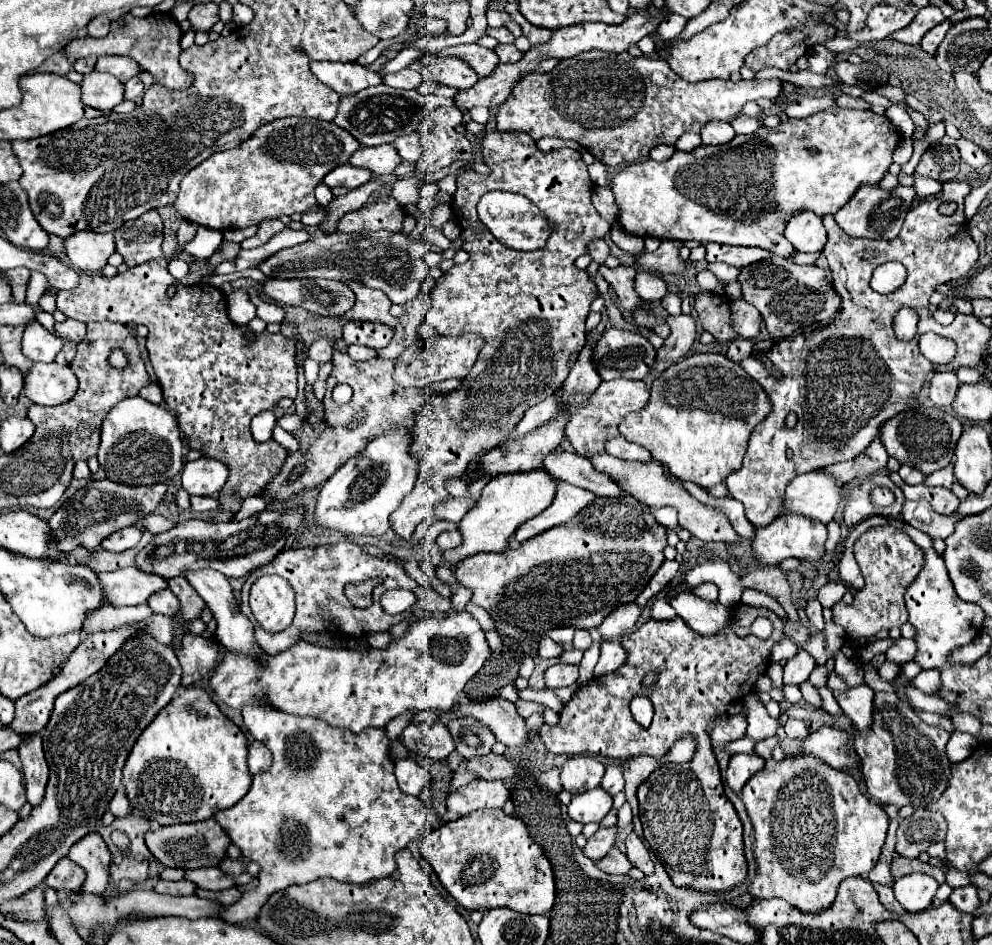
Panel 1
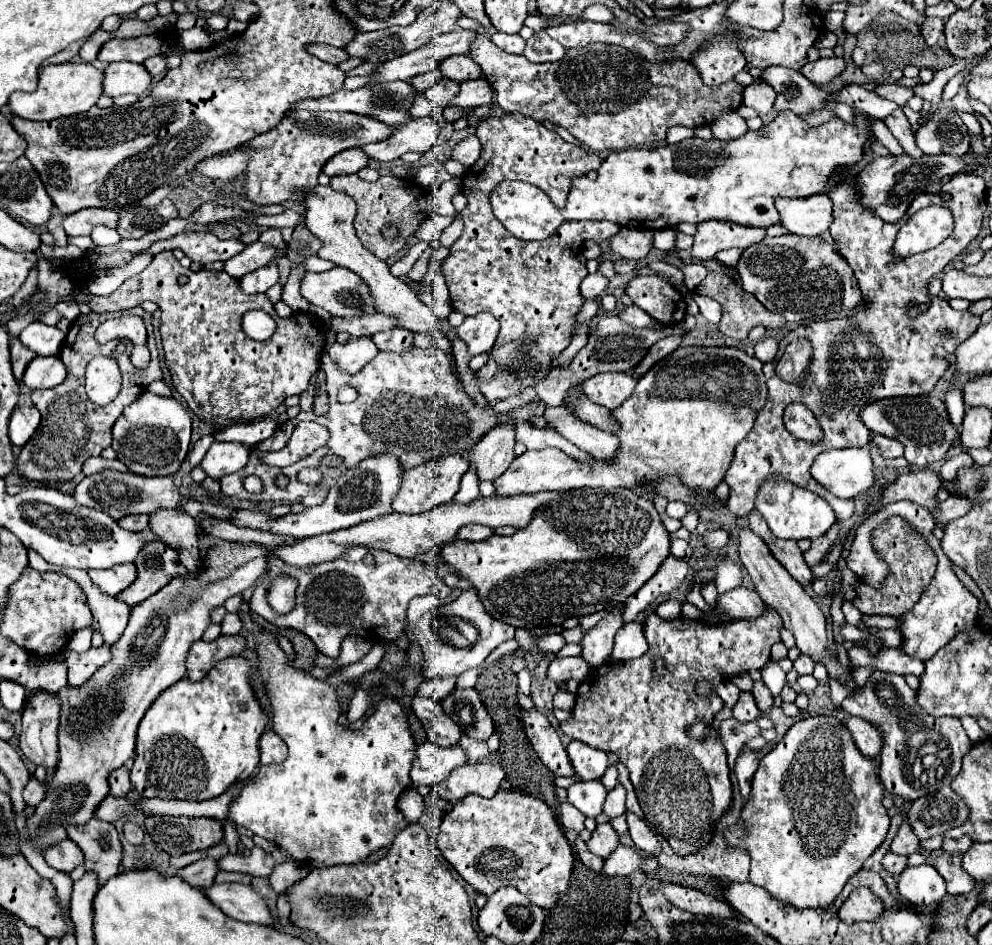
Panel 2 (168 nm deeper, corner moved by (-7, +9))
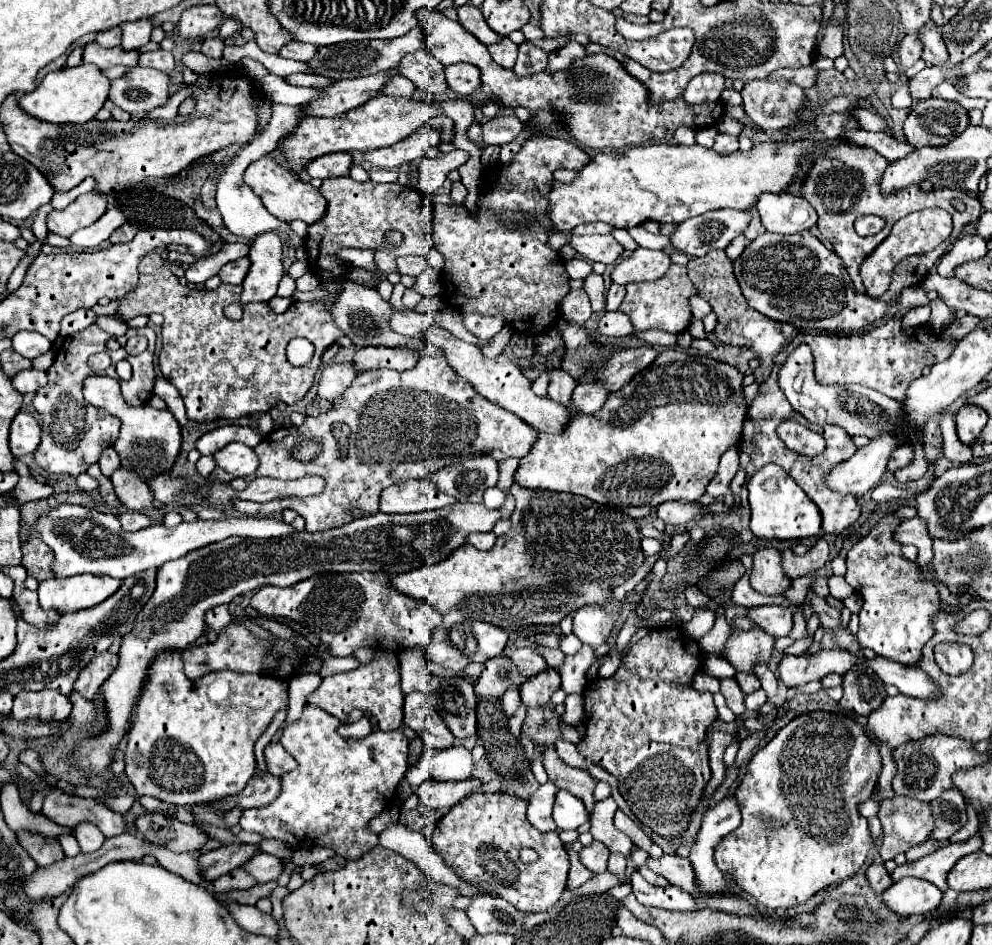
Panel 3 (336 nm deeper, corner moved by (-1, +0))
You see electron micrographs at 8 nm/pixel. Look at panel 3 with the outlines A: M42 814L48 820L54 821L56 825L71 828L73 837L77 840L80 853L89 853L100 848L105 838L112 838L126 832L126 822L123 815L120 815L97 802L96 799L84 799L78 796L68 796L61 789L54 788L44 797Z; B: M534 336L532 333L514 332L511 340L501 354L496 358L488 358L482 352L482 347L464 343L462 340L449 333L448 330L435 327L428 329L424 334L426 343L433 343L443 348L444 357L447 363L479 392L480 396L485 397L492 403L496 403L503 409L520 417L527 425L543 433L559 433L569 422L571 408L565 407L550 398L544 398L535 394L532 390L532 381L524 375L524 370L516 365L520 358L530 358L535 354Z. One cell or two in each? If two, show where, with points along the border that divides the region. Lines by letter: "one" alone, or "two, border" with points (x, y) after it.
A: two, border (71, 828), (75, 824), (82, 822), (93, 823), (106, 837)
B: one

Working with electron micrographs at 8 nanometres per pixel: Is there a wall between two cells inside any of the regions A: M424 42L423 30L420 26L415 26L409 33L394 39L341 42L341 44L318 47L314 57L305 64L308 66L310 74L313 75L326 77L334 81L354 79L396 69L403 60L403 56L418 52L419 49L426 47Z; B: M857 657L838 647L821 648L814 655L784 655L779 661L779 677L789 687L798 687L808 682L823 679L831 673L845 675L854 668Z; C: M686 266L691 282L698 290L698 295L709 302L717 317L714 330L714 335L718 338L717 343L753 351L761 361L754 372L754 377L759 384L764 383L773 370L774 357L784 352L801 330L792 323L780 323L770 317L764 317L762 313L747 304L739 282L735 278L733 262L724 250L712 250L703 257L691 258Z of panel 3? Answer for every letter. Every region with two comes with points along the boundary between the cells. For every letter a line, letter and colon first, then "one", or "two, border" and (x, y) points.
A: one
B: one
C: one

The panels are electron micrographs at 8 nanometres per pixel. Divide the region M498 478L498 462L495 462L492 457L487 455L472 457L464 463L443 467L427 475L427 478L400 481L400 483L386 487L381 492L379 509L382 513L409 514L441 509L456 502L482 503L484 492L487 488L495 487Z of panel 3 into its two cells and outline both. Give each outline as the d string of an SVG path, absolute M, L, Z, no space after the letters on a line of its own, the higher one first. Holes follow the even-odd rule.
M472 457L458 465L448 465L427 475L436 488L455 497L459 503L482 503L487 488L495 487L499 478L498 462L492 457Z
M417 478L386 487L381 492L379 509L388 514L422 513L455 503L455 497L442 493L430 479Z

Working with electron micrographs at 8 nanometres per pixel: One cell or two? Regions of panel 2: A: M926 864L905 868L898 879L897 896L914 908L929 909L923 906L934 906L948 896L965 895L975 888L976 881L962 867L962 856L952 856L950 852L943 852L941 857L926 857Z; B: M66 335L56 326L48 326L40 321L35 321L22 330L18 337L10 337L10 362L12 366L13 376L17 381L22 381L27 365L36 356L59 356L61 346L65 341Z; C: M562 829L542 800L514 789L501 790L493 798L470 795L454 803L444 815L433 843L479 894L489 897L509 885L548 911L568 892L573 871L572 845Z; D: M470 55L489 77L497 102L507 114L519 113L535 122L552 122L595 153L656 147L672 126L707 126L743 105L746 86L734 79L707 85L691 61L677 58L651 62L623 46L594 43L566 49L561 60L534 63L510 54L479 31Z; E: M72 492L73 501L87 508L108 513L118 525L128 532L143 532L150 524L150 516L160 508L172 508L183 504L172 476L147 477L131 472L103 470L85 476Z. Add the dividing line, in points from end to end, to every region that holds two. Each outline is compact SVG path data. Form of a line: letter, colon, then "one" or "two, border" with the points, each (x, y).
A: two, border (927, 863), (944, 879), (946, 894)
B: two, border (18, 336), (27, 346), (37, 355)
C: one
D: one
E: two, border (149, 517), (144, 513), (132, 513), (124, 515), (118, 521)

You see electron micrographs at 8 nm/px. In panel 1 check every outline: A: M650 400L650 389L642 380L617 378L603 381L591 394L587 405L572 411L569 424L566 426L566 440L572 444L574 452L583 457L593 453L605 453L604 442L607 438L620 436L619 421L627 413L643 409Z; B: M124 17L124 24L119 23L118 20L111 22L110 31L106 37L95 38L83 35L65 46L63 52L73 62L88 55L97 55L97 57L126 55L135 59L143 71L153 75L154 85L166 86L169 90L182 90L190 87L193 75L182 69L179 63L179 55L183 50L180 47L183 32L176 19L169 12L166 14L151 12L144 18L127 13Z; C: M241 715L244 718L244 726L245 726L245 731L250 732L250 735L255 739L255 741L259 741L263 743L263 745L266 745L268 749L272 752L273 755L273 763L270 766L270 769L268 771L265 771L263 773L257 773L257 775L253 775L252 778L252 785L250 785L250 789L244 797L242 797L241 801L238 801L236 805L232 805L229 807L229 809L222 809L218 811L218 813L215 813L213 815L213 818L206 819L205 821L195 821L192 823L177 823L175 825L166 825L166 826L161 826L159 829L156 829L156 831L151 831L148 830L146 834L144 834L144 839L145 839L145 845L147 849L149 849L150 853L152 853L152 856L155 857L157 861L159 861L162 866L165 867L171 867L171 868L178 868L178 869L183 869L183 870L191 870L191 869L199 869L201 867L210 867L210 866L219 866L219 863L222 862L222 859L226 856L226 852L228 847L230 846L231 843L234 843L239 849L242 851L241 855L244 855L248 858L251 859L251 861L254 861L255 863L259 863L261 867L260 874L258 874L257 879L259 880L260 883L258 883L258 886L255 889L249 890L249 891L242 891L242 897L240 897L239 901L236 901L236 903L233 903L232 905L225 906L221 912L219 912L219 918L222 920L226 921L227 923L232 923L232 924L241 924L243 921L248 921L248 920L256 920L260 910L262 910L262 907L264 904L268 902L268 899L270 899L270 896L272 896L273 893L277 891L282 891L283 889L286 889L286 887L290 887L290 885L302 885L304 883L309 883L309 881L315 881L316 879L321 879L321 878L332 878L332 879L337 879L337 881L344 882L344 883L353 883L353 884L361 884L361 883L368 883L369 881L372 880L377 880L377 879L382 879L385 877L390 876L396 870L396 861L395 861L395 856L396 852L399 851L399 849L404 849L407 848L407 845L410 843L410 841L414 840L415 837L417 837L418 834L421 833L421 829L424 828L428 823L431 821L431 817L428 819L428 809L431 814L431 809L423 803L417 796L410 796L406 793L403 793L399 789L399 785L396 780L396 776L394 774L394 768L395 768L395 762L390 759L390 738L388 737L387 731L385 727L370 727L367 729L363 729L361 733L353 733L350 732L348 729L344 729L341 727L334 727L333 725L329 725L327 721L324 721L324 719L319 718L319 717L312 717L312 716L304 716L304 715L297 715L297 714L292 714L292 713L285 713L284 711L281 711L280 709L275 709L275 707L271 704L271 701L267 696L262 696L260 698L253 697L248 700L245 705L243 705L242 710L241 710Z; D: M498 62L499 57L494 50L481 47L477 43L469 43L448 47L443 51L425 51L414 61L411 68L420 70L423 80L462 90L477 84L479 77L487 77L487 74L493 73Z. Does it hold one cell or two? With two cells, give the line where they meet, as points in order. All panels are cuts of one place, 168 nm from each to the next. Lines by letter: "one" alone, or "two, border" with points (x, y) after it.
A: one
B: one
C: two, border (213, 817), (222, 830), (231, 842)
D: two, border (418, 69), (438, 58), (455, 56), (465, 62), (479, 76)

